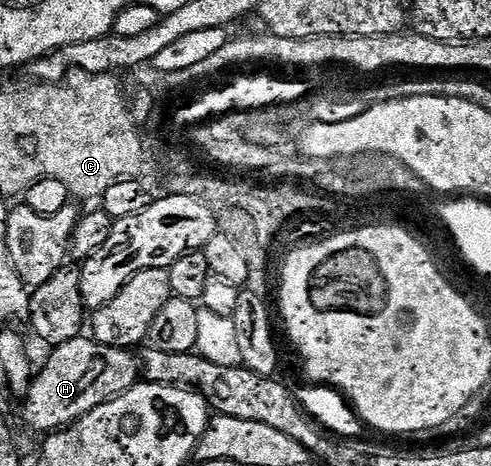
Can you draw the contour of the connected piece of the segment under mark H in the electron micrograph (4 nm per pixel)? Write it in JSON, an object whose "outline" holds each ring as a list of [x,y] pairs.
{"outline":[[[78,335],[55,347],[42,370],[31,379],[22,406],[22,418],[36,432],[63,429],[94,411],[107,400],[130,390],[140,378],[137,357],[129,349],[102,345],[93,337]]]}

